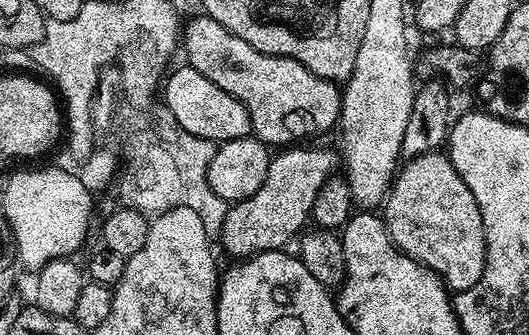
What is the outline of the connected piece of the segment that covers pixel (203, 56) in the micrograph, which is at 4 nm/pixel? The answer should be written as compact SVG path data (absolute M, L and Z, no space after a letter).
M199 16L190 18L188 26L185 29L183 26L182 29L182 49L184 45L184 53L188 56L187 64L194 71L206 75L210 83L222 87L222 91L234 95L234 99L238 99L246 107L256 140L264 142L269 147L288 147L293 142L303 142L300 140L311 133L324 133L331 125L333 128L339 122L342 93L333 82L314 75L293 57L275 57L258 51L250 47L246 39L238 39L238 35L226 31L226 27L222 27L222 23L218 23L213 17Z

